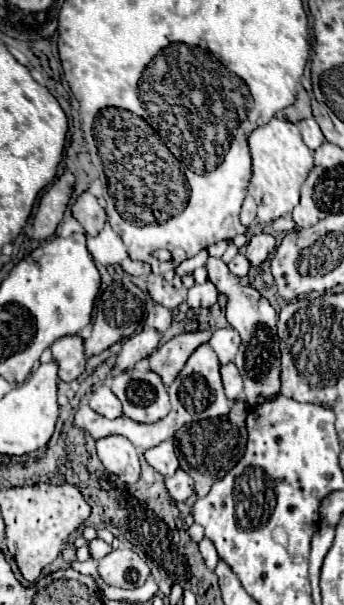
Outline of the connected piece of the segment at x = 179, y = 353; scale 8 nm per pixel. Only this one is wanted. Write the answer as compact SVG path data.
M192 331L192 333L180 333L172 337L148 357L148 369L158 373L162 383L168 387L176 379L176 375L182 371L194 347L206 343L210 335L212 331Z

